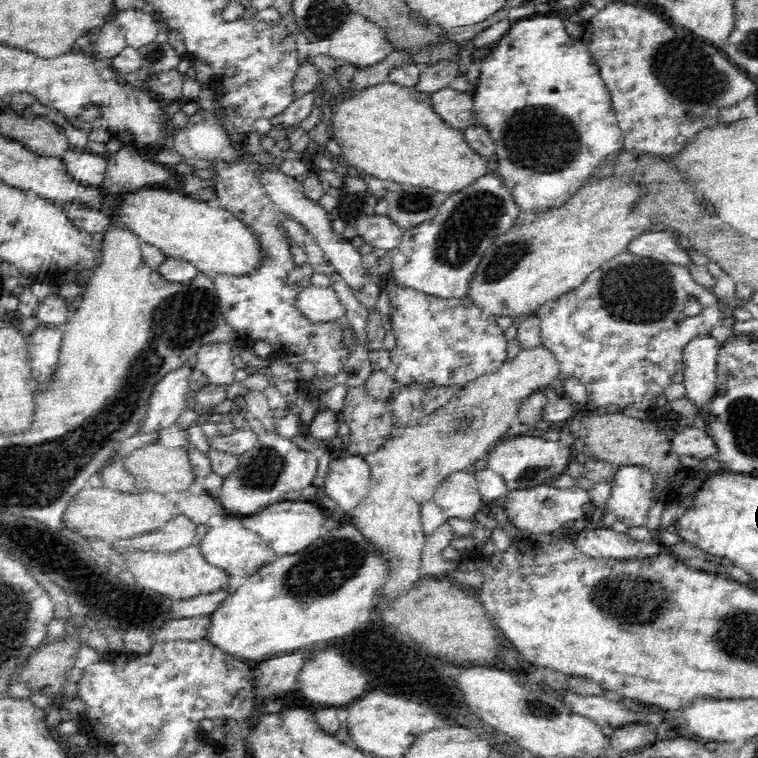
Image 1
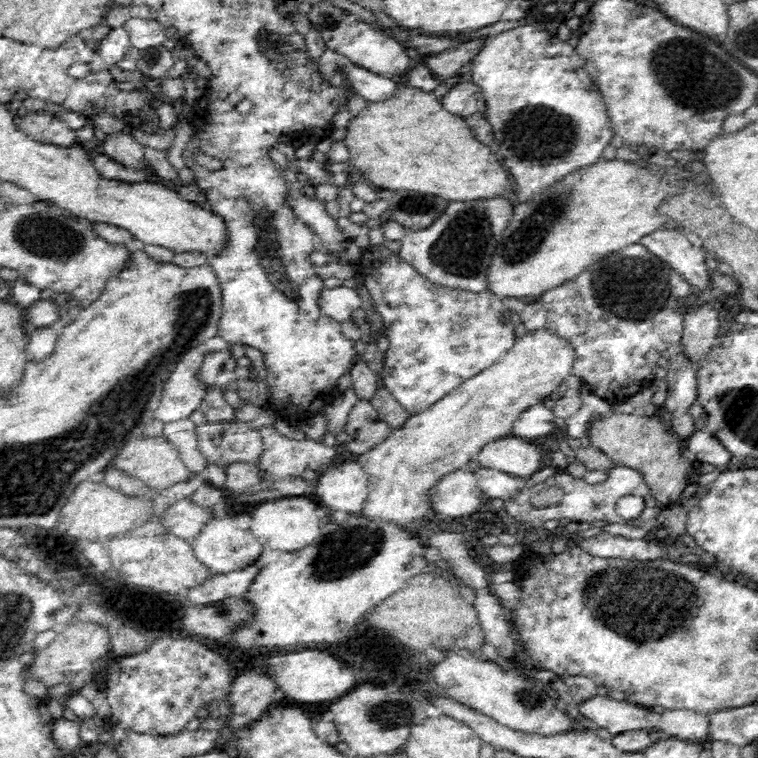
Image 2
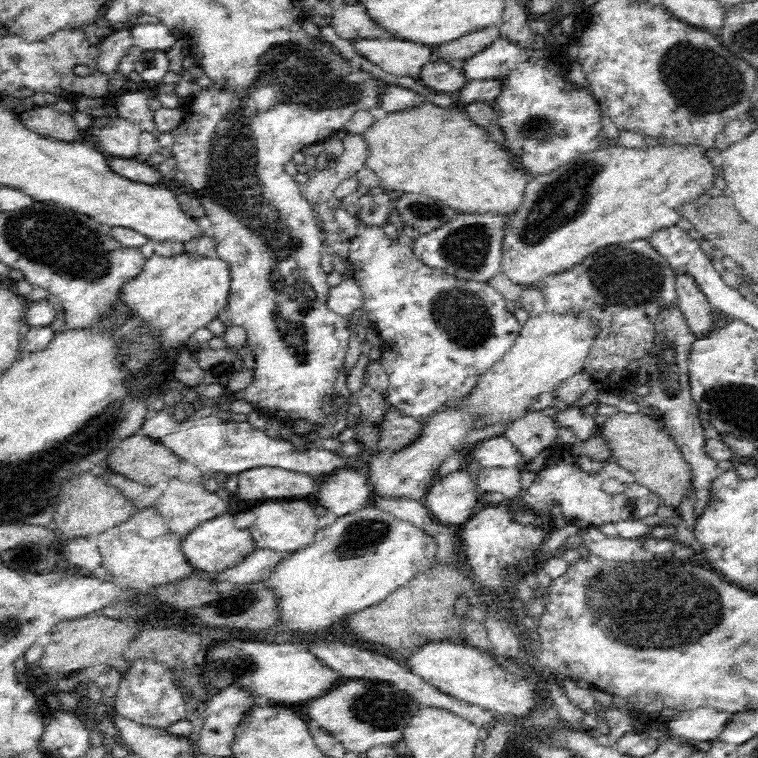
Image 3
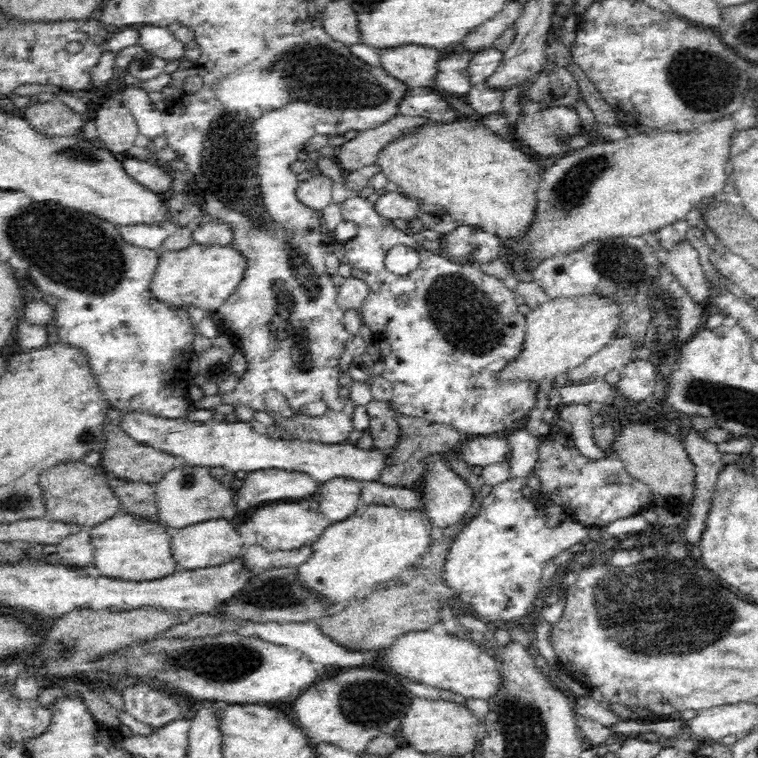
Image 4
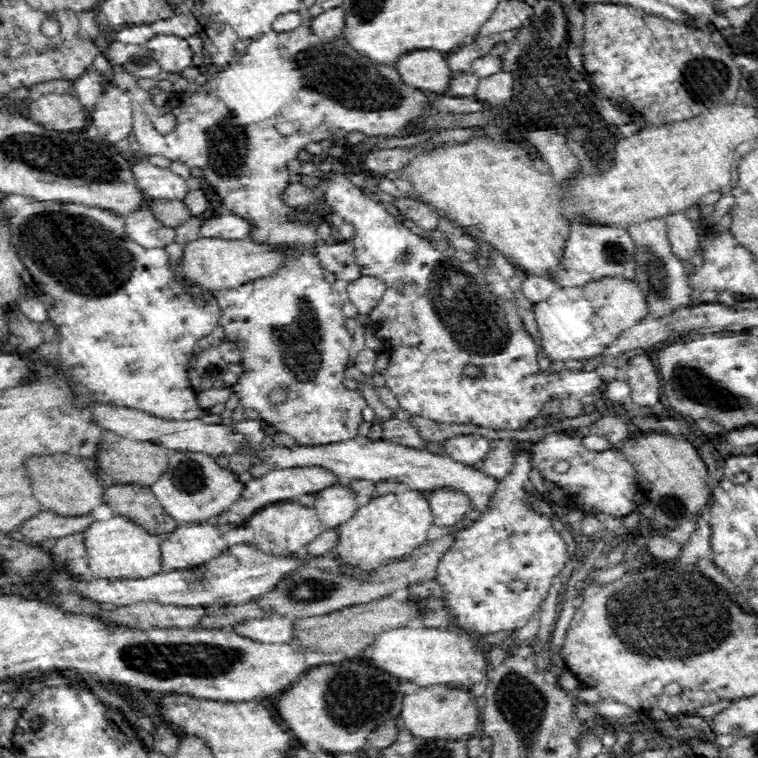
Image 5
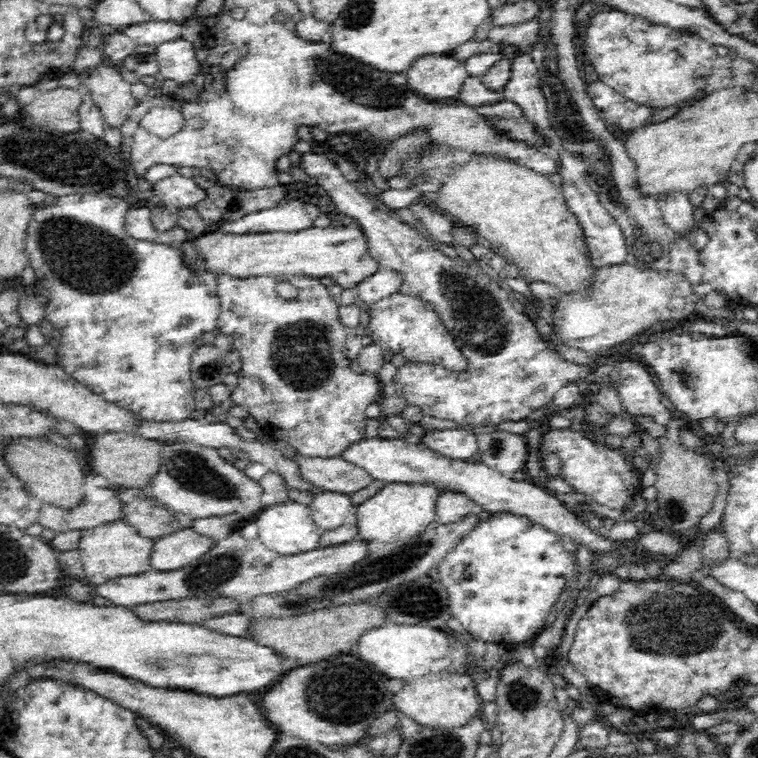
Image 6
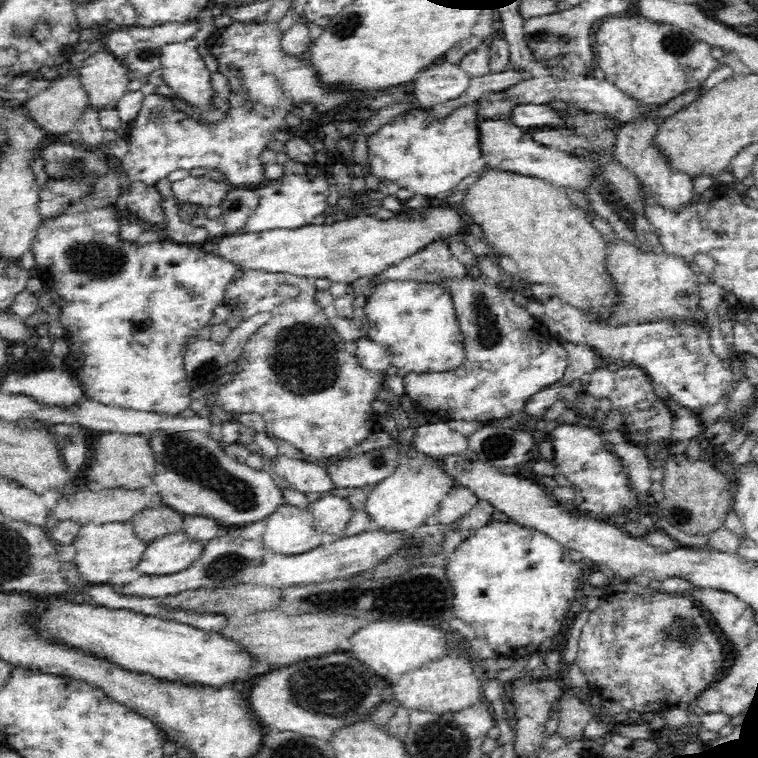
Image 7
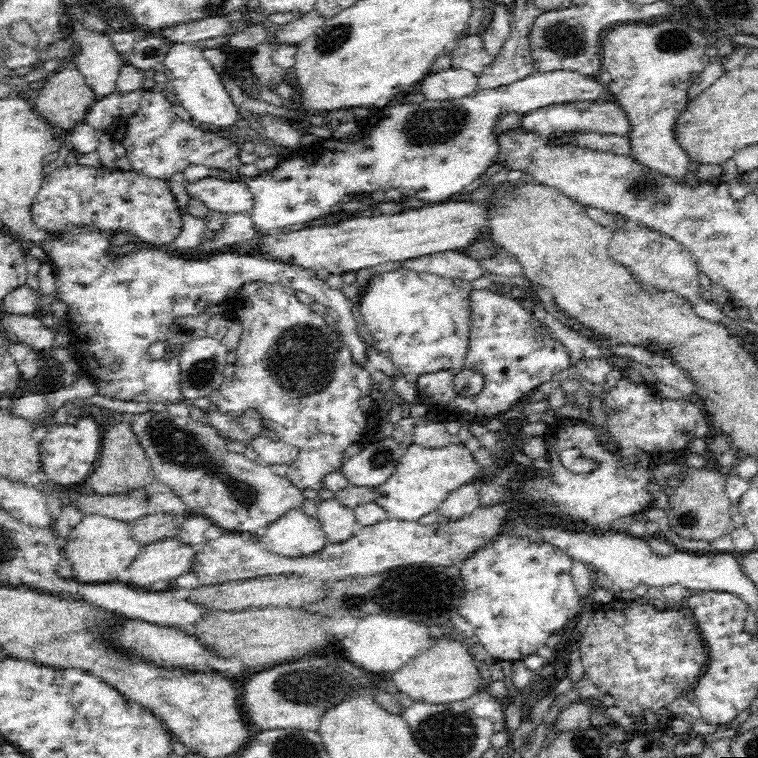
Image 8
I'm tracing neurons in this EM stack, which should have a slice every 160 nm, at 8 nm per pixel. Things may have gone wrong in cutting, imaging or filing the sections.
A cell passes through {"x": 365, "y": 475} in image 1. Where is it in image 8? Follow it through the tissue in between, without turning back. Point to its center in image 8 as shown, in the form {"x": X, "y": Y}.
{"x": 339, "y": 523}

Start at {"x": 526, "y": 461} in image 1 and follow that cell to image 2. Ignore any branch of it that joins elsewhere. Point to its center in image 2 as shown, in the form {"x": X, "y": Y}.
{"x": 514, "y": 456}

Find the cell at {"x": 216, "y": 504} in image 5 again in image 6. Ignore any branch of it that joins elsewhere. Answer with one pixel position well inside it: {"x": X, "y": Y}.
{"x": 194, "y": 481}

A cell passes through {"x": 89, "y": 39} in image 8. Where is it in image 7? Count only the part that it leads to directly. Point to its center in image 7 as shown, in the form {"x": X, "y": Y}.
{"x": 106, "y": 79}

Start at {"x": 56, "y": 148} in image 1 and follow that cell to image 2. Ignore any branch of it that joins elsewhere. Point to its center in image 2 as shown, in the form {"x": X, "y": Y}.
{"x": 41, "y": 126}

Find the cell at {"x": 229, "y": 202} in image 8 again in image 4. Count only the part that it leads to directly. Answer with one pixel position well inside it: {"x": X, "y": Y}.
{"x": 152, "y": 177}

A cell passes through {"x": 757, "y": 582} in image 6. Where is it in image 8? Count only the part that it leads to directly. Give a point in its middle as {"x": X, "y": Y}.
{"x": 627, "y": 561}

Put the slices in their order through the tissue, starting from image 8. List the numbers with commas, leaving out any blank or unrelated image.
8, 7, 6, 5, 4, 3, 2, 1

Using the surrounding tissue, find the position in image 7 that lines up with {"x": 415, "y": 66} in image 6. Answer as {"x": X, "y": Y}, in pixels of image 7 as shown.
{"x": 415, "y": 66}

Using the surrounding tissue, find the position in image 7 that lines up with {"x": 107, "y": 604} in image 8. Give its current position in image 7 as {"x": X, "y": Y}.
{"x": 107, "y": 604}

